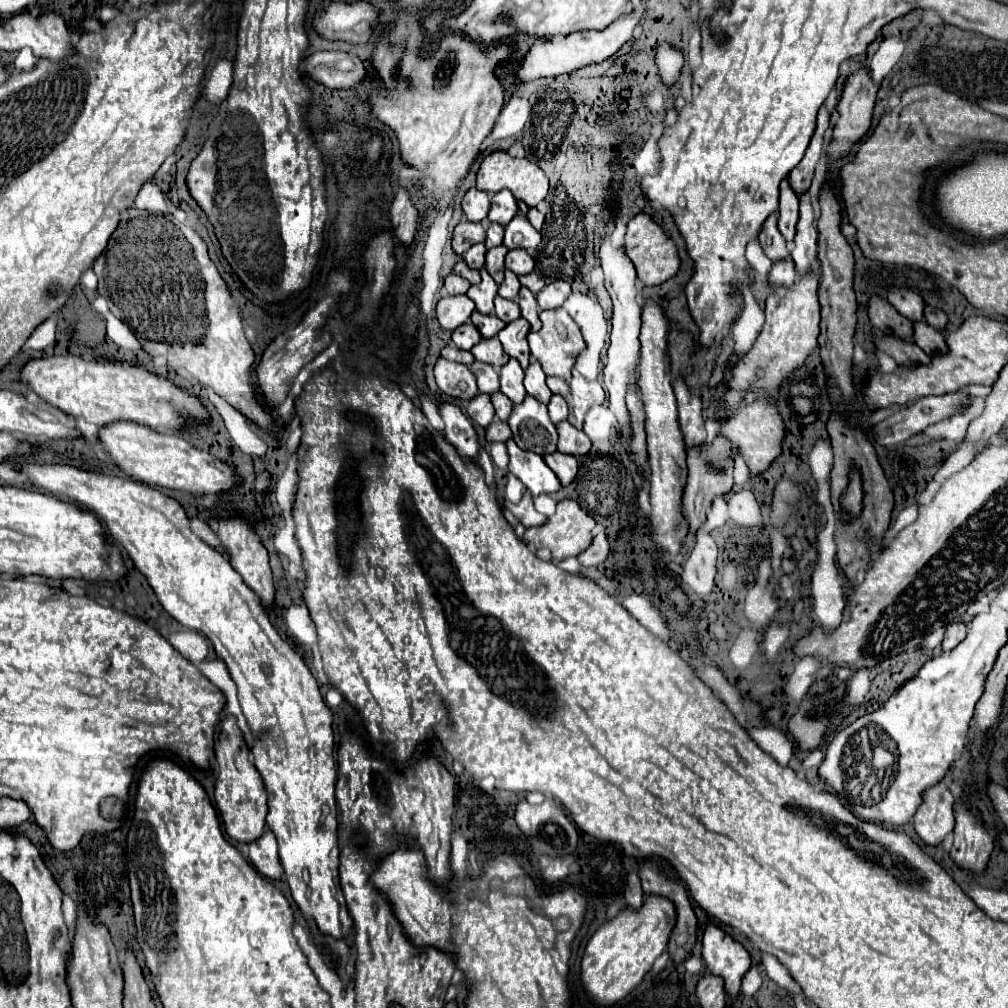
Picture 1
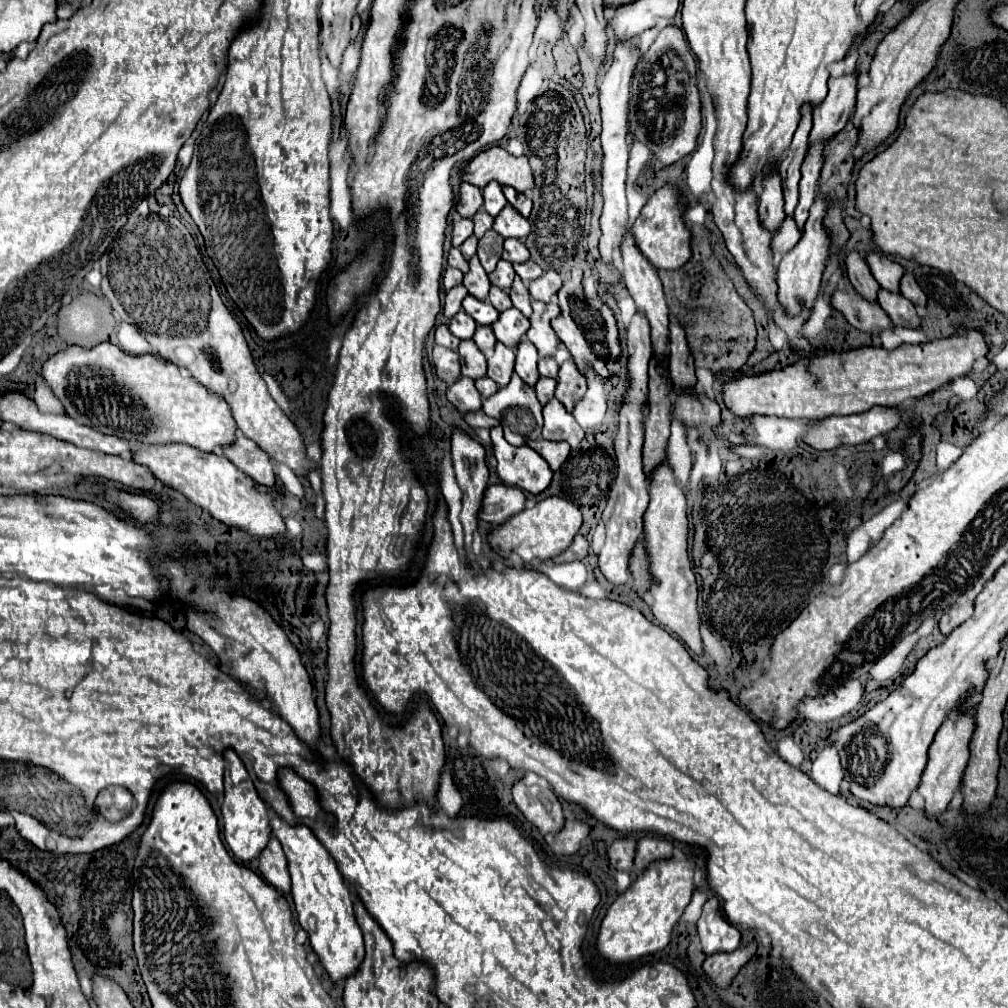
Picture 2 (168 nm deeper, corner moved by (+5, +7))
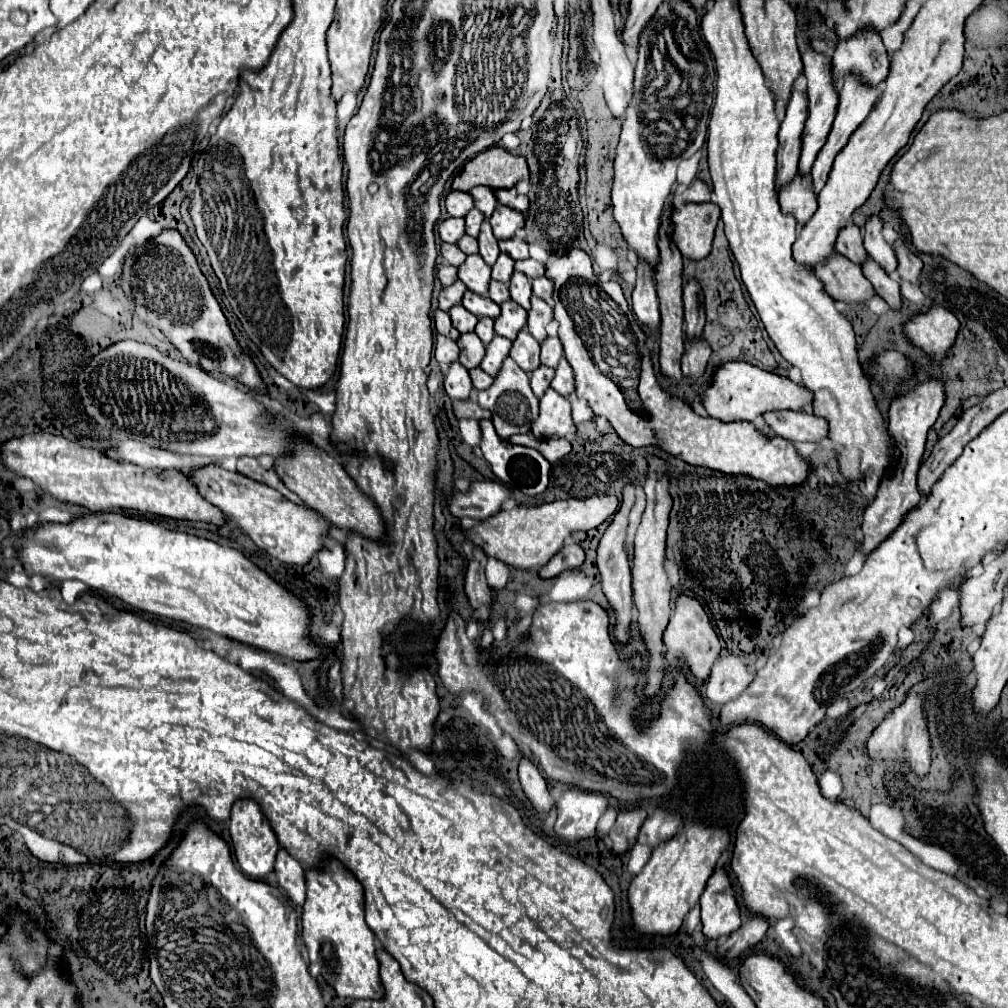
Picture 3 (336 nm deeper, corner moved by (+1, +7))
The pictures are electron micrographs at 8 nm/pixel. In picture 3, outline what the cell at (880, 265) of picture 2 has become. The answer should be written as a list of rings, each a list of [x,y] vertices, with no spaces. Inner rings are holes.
[[[868,216],[866,226],[864,226],[864,248],[868,256],[872,256],[888,274],[894,274],[896,254],[882,236],[882,224],[884,222],[880,216]]]

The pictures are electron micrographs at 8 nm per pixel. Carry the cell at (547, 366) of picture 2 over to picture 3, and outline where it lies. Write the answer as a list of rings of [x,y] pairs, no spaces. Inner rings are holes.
[[[548,336],[546,342],[542,342],[542,356],[540,356],[540,362],[542,362],[544,366],[556,368],[560,358],[562,358],[562,344],[560,344],[558,336]]]

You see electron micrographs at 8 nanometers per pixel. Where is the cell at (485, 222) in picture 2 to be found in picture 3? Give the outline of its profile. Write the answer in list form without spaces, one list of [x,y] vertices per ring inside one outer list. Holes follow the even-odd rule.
[[[474,208],[474,210],[470,210],[470,214],[464,216],[464,220],[466,220],[466,234],[470,234],[470,236],[476,238],[476,234],[480,232],[480,224],[482,224],[484,216]]]

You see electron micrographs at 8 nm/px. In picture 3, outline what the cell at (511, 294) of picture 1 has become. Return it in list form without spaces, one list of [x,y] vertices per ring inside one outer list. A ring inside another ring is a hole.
[[[500,254],[496,264],[492,266],[492,278],[506,284],[510,280],[512,272],[514,272],[514,260],[510,256],[506,256],[506,254]]]

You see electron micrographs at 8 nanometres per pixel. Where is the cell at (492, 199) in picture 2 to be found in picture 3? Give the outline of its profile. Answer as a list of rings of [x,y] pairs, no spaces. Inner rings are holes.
[[[476,186],[474,190],[470,190],[470,196],[474,198],[474,208],[480,210],[486,218],[490,218],[490,214],[494,212],[494,208],[498,204],[494,190],[486,188],[486,186]]]

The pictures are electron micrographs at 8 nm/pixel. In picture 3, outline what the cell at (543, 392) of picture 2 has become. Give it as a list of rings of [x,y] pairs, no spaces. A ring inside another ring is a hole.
[[[538,366],[536,370],[530,372],[530,380],[532,380],[532,390],[534,394],[540,398],[544,394],[544,390],[550,386],[554,378],[554,368],[548,368],[548,366]]]

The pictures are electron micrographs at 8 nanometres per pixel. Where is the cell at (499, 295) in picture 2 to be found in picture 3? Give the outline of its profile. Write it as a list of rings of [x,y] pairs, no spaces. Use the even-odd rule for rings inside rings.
[[[490,280],[490,286],[488,286],[488,296],[490,296],[496,304],[502,304],[502,302],[510,300],[508,286],[506,286],[506,284],[502,284],[502,282],[496,282],[496,280]]]

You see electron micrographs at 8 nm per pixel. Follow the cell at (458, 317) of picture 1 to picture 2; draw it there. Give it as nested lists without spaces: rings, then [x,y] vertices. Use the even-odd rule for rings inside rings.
[[[454,286],[452,290],[446,292],[446,296],[444,296],[444,316],[446,318],[452,318],[460,310],[460,304],[466,294],[468,294],[468,290],[464,286]]]

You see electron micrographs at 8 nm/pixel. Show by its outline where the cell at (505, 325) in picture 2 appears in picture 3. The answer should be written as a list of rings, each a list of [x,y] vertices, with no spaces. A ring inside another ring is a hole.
[[[514,300],[504,302],[500,308],[502,308],[502,312],[500,312],[500,316],[494,320],[494,330],[496,330],[496,334],[500,334],[500,336],[504,336],[504,338],[514,340],[516,334],[526,326],[528,314],[526,314],[526,310],[524,310],[522,306],[518,306]]]

